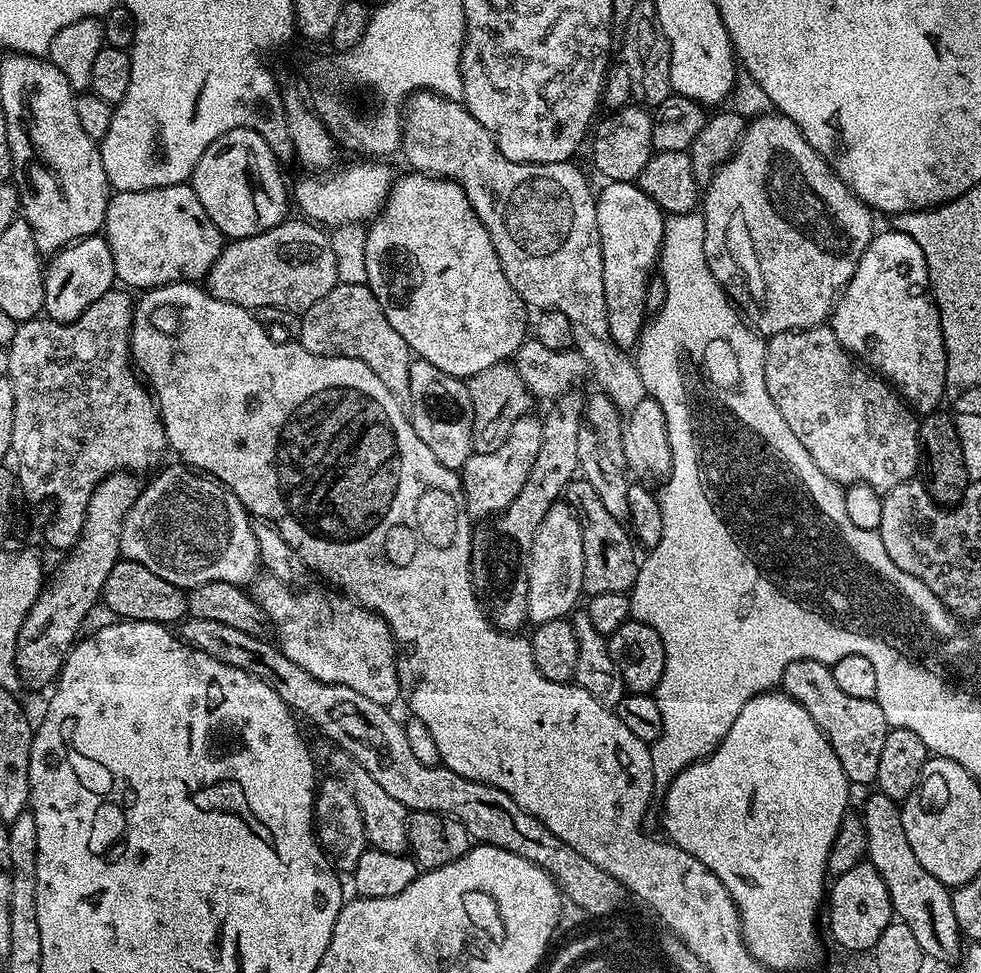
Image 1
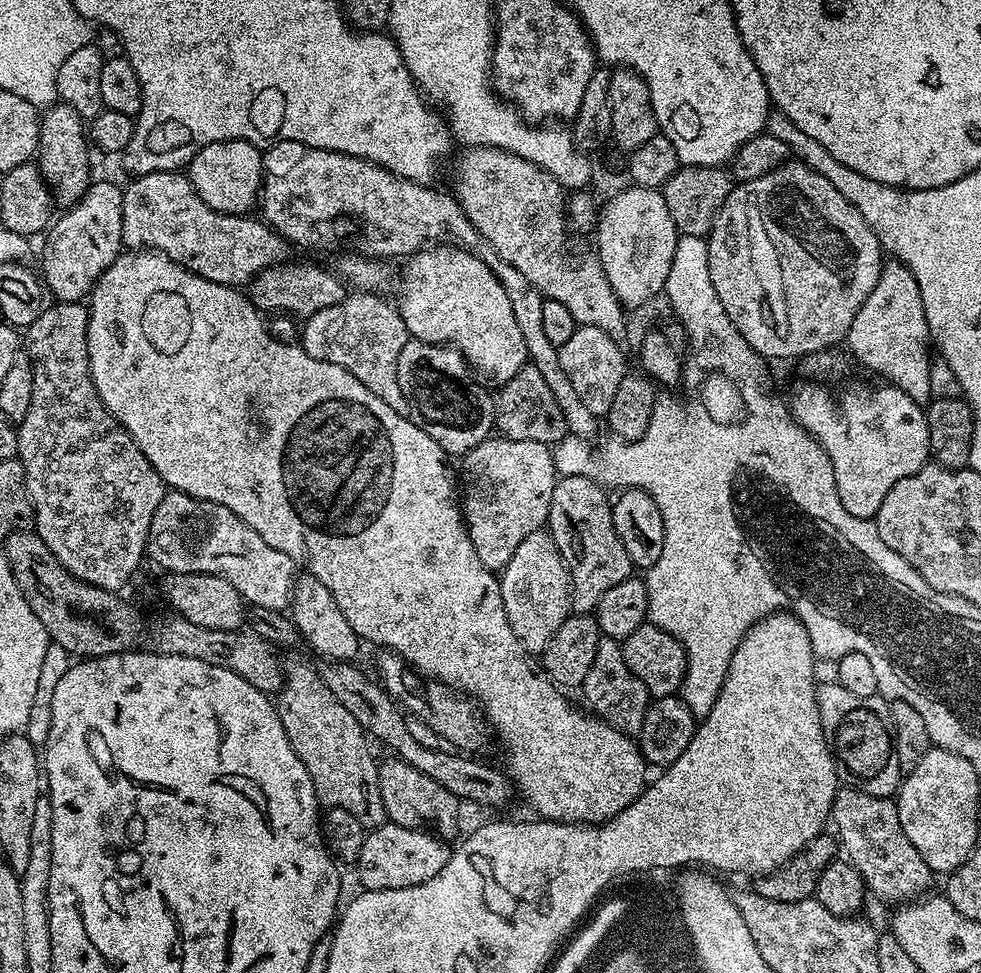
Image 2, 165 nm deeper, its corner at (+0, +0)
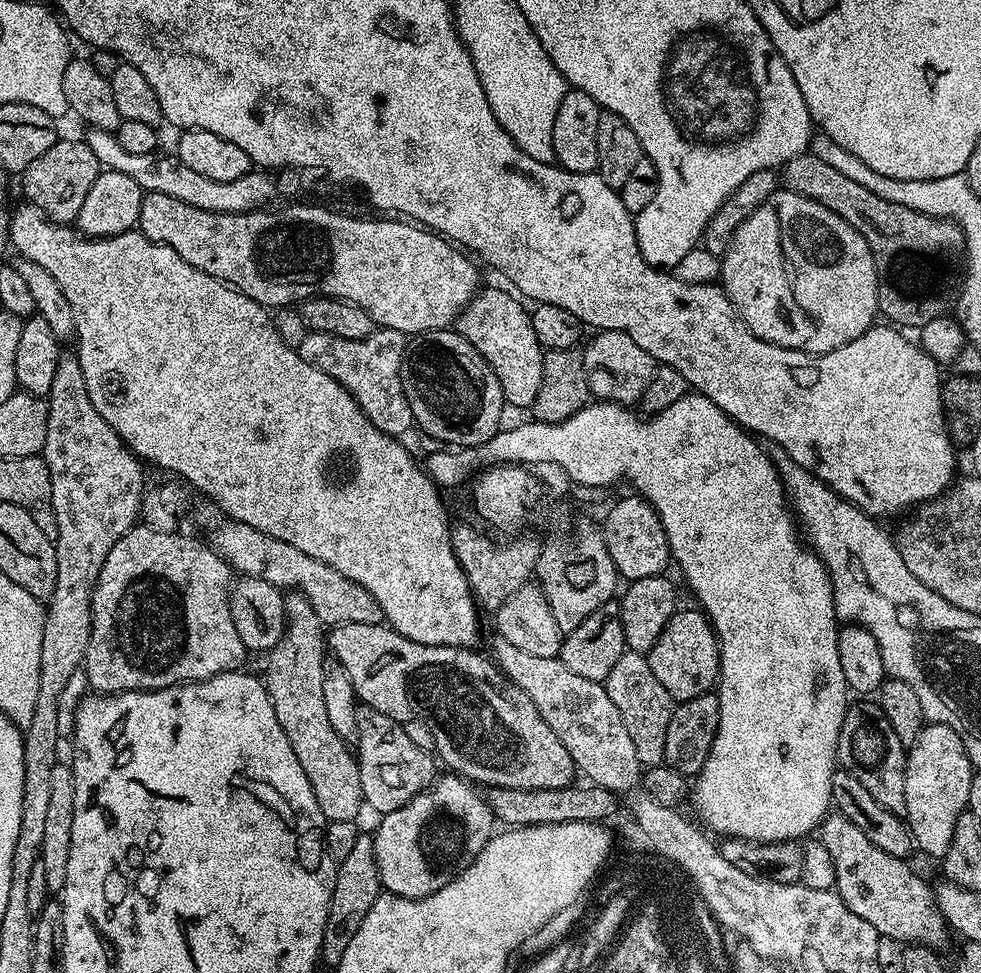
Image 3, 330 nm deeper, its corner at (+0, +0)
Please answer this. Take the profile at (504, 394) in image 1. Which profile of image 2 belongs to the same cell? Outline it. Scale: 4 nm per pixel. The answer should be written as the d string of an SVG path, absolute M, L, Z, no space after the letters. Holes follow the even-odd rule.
M530 363L518 370L510 382L499 385L494 396L494 411L495 431L507 440L533 440L555 446L569 435L566 418L562 418L562 410L558 410L558 402L554 394L550 394L550 386L546 386L542 374L538 374L538 370Z

